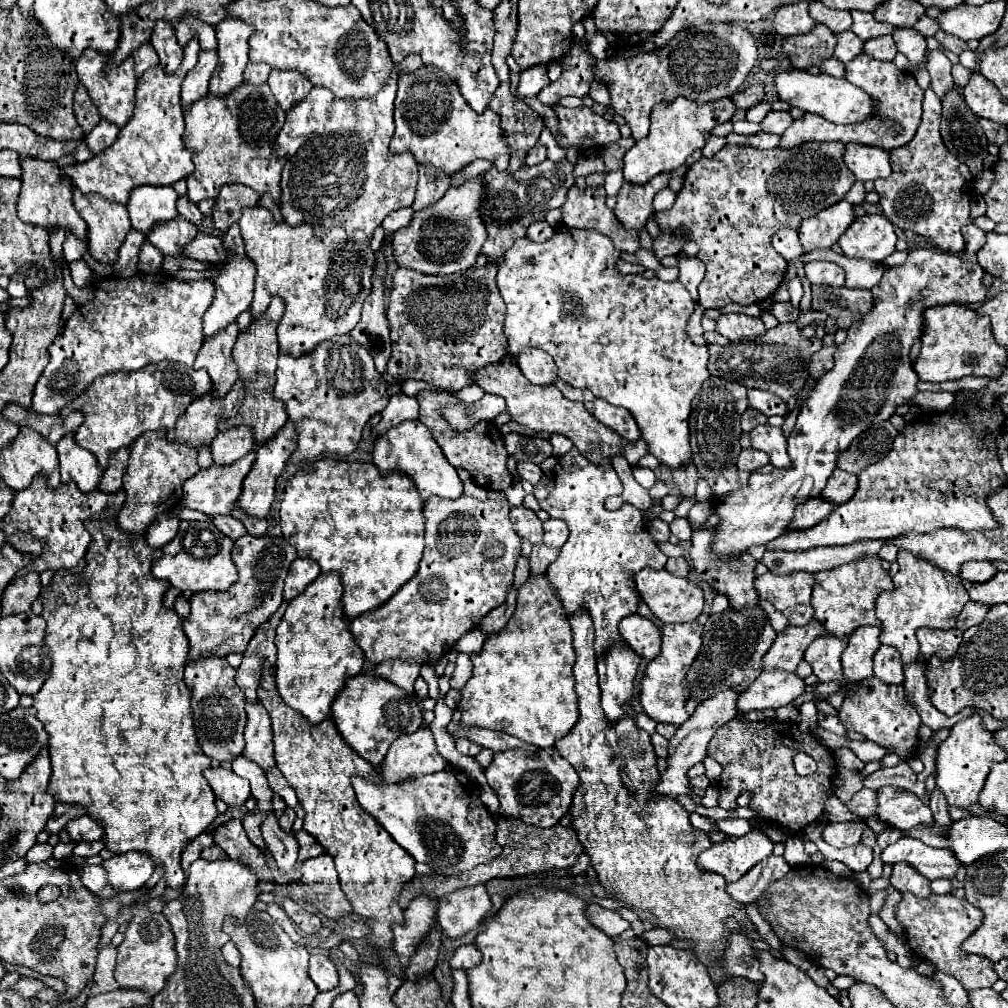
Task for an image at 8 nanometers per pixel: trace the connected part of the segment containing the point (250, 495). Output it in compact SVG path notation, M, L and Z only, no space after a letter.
M287 421L285 427L271 441L267 441L265 445L261 445L257 449L257 459L255 459L251 471L247 473L245 481L243 481L243 491L241 491L241 497L239 497L239 503L237 503L239 509L249 513L251 517L267 519L269 509L271 509L271 505L275 501L275 481L281 475L287 459L295 451L295 445L297 445L297 435L295 435L295 429L293 429L291 421Z

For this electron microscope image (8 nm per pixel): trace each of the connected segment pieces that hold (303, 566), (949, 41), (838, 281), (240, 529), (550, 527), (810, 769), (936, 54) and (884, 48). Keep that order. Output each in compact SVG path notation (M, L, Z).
M295 559L289 575L285 579L285 591L283 591L283 599L291 601L297 595L301 595L305 591L307 585L311 585L317 577L319 577L319 565L313 559Z
M937 31L937 33L935 33L935 39L937 39L945 49L953 51L955 55L959 55L963 49L967 49L967 43L965 43L963 39L957 39L957 37L953 37L953 35L945 33L945 31Z
M811 261L805 265L805 275L811 285L829 285L829 287L843 287L845 285L845 271L829 261Z
M231 515L215 517L215 519L213 519L213 523L215 523L215 527L217 527L221 533L225 533L225 535L227 535L227 537L231 537L231 539L239 539L239 537L243 537L243 535L247 533L245 525L243 525L239 519L231 517Z
M547 519L543 523L543 529L545 529L545 537L543 537L543 543L549 545L551 549L561 549L569 537L569 529L565 525L565 521L561 519Z
M799 753L793 757L795 761L795 769L799 775L809 775L817 771L817 761L813 761L813 757L809 757L807 753Z
M929 51L927 55L927 71L931 75L931 87L937 93L939 99L943 99L945 91L953 89L953 77L951 77L951 61L941 51Z
M885 35L885 37L877 37L873 41L865 41L863 53L871 55L875 59L881 59L881 61L893 61L893 57L897 53L897 47L893 43L893 37Z

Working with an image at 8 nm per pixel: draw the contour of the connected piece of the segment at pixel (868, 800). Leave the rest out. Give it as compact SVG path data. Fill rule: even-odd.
M861 789L857 791L849 801L847 801L847 809L851 813L855 813L861 819L873 817L875 815L875 791L871 789Z

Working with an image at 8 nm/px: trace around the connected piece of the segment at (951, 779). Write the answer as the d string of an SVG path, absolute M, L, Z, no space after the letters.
M979 715L963 719L957 725L953 725L949 737L937 747L937 755L935 755L937 789L945 795L951 807L969 809L973 803L977 803L977 795L983 789L983 783L985 783L985 777L989 775L991 765L1005 759L1007 759L1005 751L999 745L995 745L993 733L989 733L983 727Z

